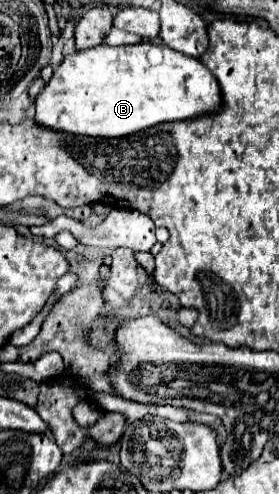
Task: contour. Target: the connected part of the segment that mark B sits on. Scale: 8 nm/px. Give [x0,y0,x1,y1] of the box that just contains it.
[34,43,222,137]

